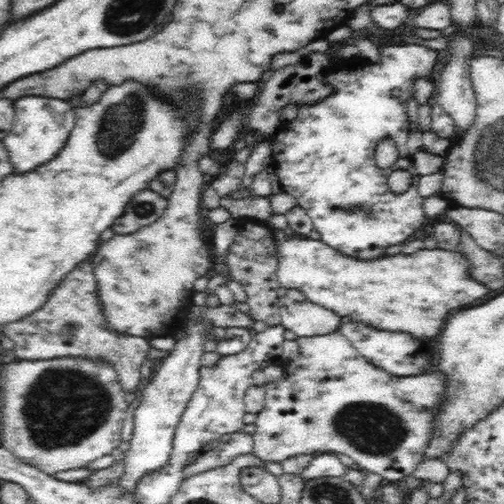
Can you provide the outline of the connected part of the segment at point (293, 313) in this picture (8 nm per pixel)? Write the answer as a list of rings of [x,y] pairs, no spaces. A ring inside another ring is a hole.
[[[286,294],[279,305],[281,324],[298,337],[323,336],[338,331],[342,324],[336,313],[308,300],[290,302]]]

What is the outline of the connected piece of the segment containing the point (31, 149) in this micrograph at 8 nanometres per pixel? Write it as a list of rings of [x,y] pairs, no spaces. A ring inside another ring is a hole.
[[[22,96],[14,102],[13,107],[15,119],[8,136],[2,142],[10,155],[14,173],[33,171],[62,150],[75,125],[75,108],[68,100],[45,96]]]

